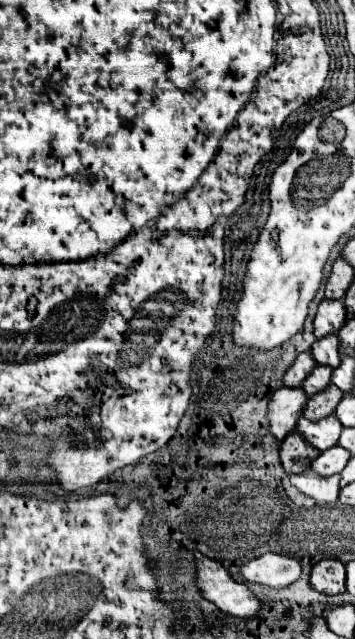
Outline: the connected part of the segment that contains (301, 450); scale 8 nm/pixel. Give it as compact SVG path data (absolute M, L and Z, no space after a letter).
M292 432L288 434L284 440L282 440L282 446L280 446L280 460L282 460L282 466L286 468L288 474L296 474L298 468L292 466L292 460L294 458L302 458L306 462L306 468L310 466L310 462L320 456L320 450L316 450L314 446L308 446L308 442L304 442L300 438L298 432Z

